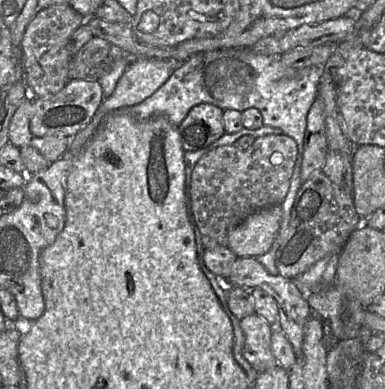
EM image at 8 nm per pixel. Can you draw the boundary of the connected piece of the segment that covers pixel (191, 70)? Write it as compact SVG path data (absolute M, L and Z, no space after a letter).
M216 49L199 52L177 68L151 96L140 104L119 109L138 120L151 119L158 116L166 117L171 124L178 126L196 105L208 103L222 111L231 109L243 112L246 109L257 109L262 116L264 126L279 129L292 138L297 146L297 156L291 175L289 189L280 204L282 215L278 233L271 248L256 258L272 275L277 276L275 254L286 232L293 203L301 186L300 170L303 157L303 142L308 112L318 96L318 86L324 65L305 68L285 66L280 55L256 54L250 49Z

